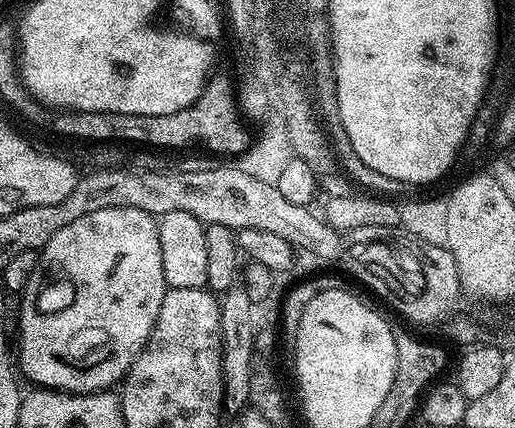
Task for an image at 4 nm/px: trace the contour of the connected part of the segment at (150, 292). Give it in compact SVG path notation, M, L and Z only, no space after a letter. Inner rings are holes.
M101 208L101 212L89 212L89 216L81 216L81 220L73 220L73 224L65 224L61 232L57 232L57 240L61 240L63 250L75 250L81 252L85 250L87 260L91 260L93 268L93 288L85 294L85 306L67 306L65 316L55 316L55 318L39 318L37 316L25 316L25 320L17 320L17 330L19 330L19 354L17 350L17 370L24 379L31 381L36 387L45 390L60 390L65 394L102 394L118 387L123 379L127 377L129 368L137 360L137 356L145 348L149 336L153 332L153 324L157 320L157 312L161 312L161 300L165 300L169 289L165 280L165 268L161 268L161 240L159 239L159 223L154 217L137 208Z

